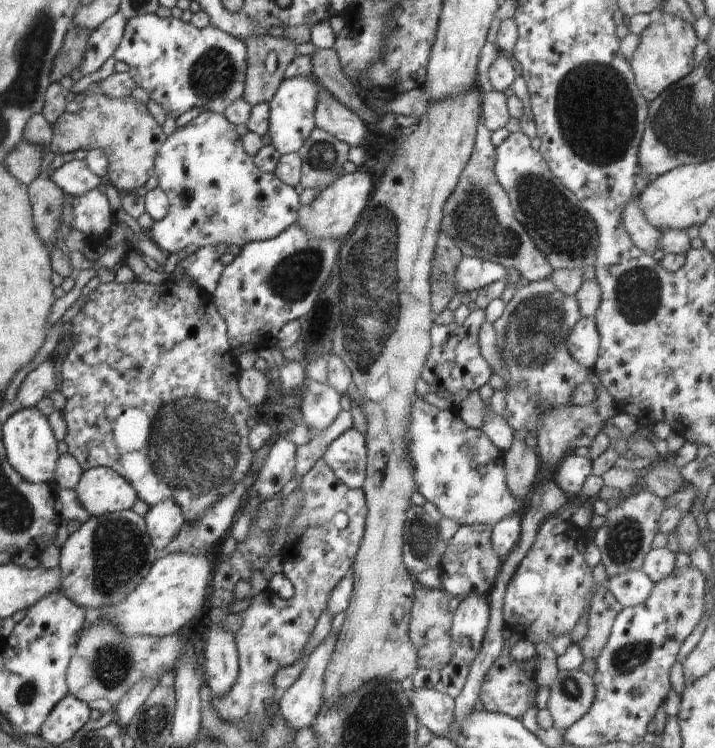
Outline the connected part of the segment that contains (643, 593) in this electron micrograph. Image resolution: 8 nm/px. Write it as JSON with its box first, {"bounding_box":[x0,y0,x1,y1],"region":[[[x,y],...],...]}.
{"bounding_box":[605,569,654,607],"region":[[[630,569],[608,577],[605,586],[623,607],[631,607],[644,602],[645,598],[650,596],[654,583],[642,569]]]}

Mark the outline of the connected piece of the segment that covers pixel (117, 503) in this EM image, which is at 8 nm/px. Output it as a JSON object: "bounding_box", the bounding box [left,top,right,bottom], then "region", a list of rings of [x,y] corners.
{"bounding_box":[73,467,138,516],"region":[[[108,467],[85,470],[73,490],[90,516],[128,510],[138,500],[134,487]]]}

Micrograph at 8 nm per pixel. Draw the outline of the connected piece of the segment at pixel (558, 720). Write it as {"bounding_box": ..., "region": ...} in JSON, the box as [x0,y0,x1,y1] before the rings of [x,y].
{"bounding_box":[547,669,595,732],"region":[[[582,669],[571,671],[558,671],[550,688],[547,708],[553,718],[553,727],[564,732],[569,726],[578,722],[590,710],[595,699],[595,682],[593,677],[584,673]]]}

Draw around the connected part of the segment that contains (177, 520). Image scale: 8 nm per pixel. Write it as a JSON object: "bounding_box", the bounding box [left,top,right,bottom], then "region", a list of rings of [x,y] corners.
{"bounding_box":[143,499,186,555],"region":[[[164,499],[149,506],[143,519],[152,546],[158,551],[159,555],[165,546],[174,540],[174,537],[177,536],[178,531],[186,522],[183,510],[174,499]]]}

